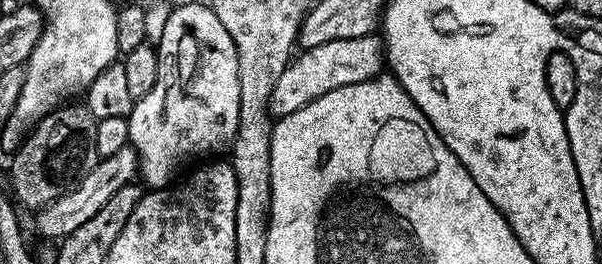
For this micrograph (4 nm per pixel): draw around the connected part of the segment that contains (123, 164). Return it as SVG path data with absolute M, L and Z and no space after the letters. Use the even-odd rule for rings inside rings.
M131 144L120 148L114 155L99 158L94 168L69 193L54 199L54 203L35 214L37 231L46 237L56 237L55 239L69 237L74 231L78 231L78 227L82 227L82 223L86 223L86 219L91 219L108 202L114 191L133 184L139 168L140 157Z

